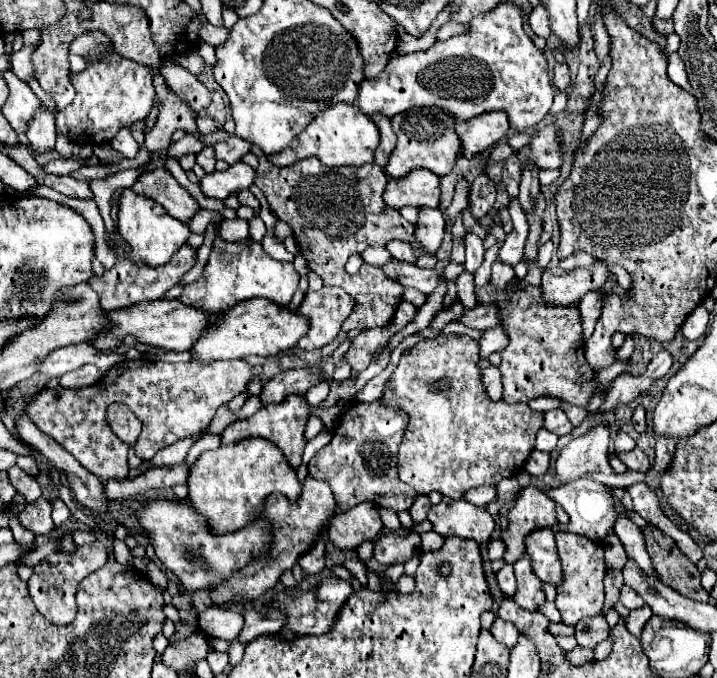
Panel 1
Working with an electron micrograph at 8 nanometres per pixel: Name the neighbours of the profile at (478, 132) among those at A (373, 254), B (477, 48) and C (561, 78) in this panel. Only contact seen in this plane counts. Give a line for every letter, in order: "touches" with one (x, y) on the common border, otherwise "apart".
A: apart
B: touches (490, 111)
C: apart

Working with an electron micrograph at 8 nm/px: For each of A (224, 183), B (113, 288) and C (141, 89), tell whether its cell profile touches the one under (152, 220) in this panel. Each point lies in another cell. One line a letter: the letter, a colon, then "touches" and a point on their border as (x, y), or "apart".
A: apart
B: touches (143, 262)
C: apart

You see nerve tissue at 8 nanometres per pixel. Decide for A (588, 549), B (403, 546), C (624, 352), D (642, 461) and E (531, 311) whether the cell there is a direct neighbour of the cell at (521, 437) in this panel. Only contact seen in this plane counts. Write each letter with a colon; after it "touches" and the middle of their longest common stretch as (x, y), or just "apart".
A: apart
B: apart
C: apart
D: apart
E: touches (514, 404)

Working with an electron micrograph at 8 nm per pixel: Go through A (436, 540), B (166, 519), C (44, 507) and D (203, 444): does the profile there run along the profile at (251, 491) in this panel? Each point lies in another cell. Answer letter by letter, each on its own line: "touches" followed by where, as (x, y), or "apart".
A: apart
B: touches (207, 524)
C: apart
D: touches (201, 453)

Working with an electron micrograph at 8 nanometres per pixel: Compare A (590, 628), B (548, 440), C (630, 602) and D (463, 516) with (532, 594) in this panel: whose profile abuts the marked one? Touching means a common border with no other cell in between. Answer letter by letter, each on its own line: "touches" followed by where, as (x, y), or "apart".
A: apart
B: apart
C: apart
D: apart

